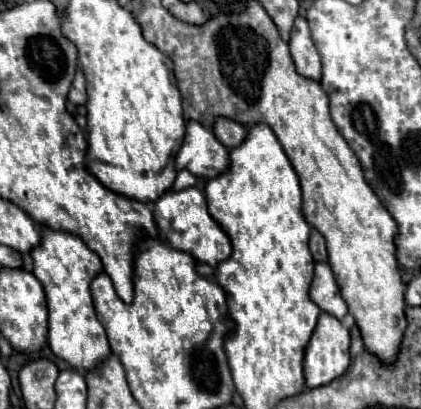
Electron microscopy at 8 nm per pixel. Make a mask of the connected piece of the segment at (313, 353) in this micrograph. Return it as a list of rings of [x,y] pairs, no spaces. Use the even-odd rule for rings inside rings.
[[[321,312],[315,332],[305,348],[305,388],[313,390],[341,378],[349,366],[349,330],[333,316]]]

